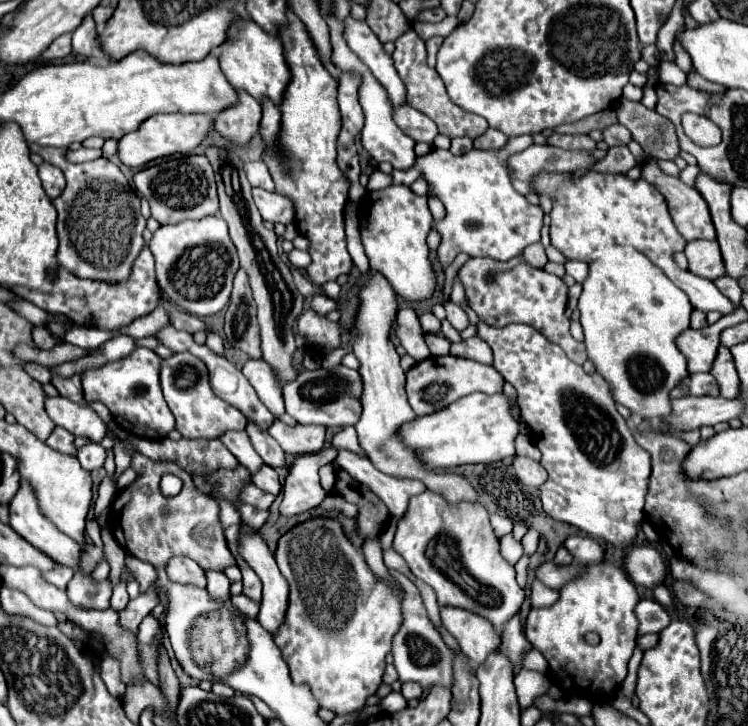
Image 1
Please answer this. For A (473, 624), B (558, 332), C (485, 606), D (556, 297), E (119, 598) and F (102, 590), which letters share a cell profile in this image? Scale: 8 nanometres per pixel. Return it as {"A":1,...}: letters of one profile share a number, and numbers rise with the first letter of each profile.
{"A":1,"B":2,"C":3,"D":2,"E":4,"F":5}

